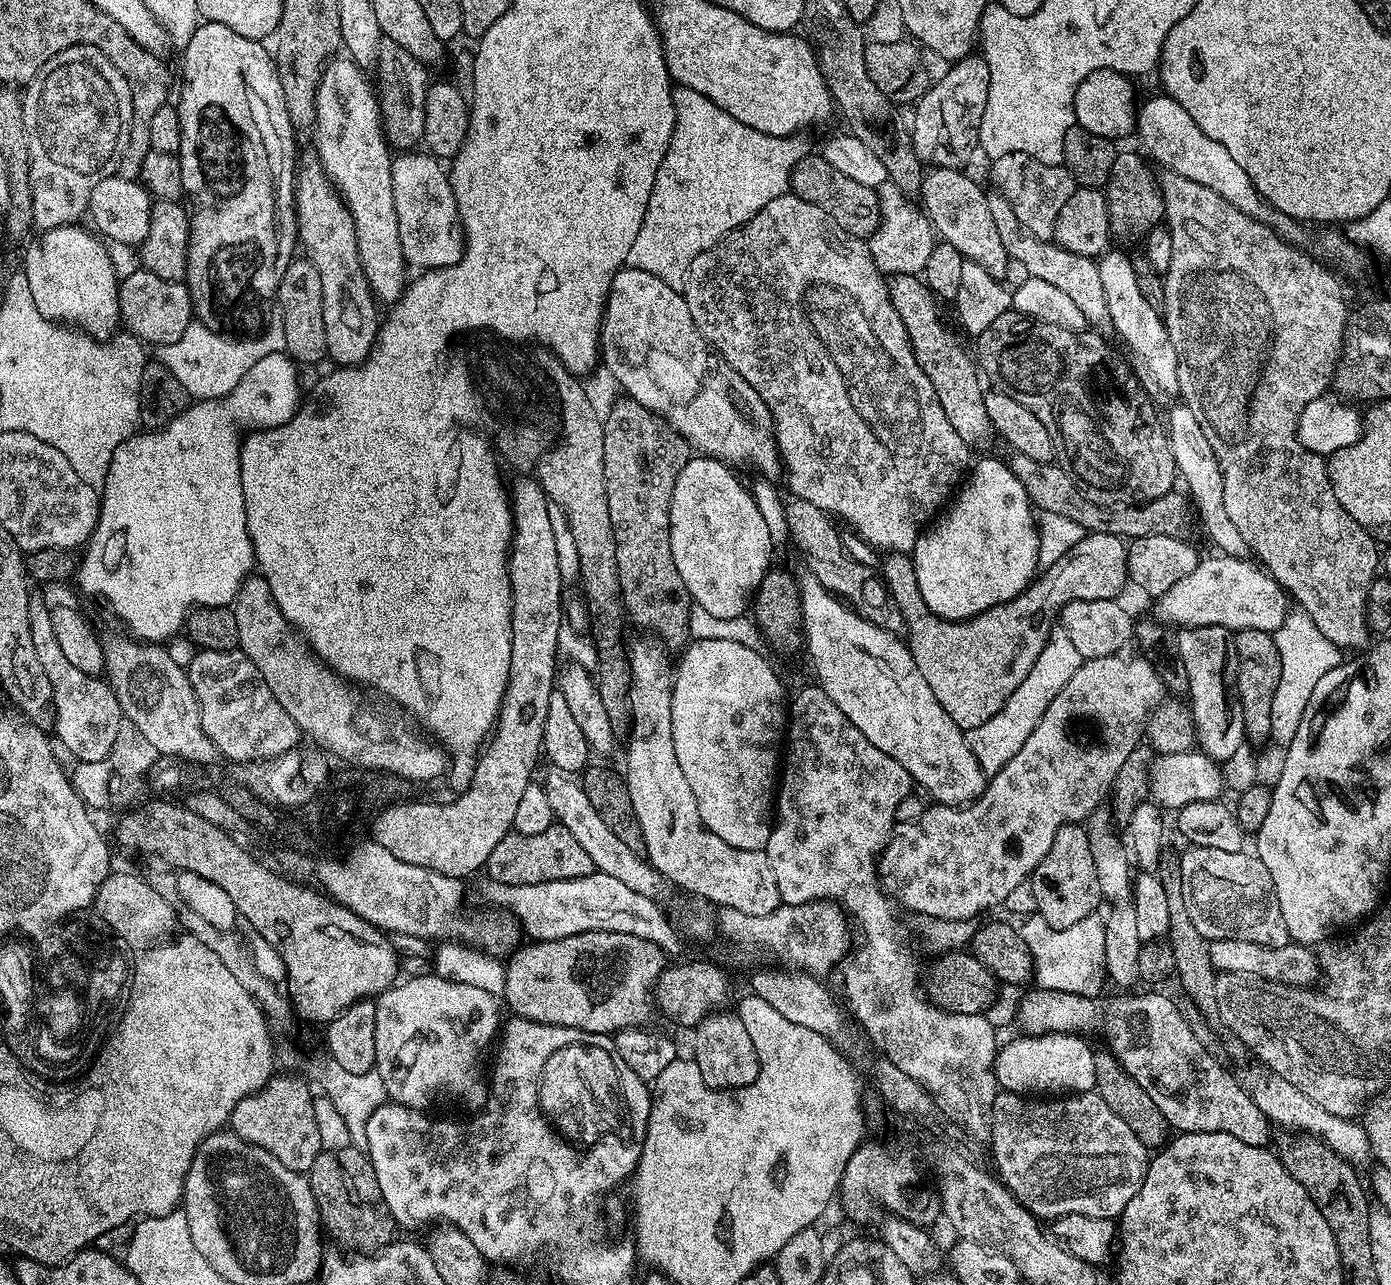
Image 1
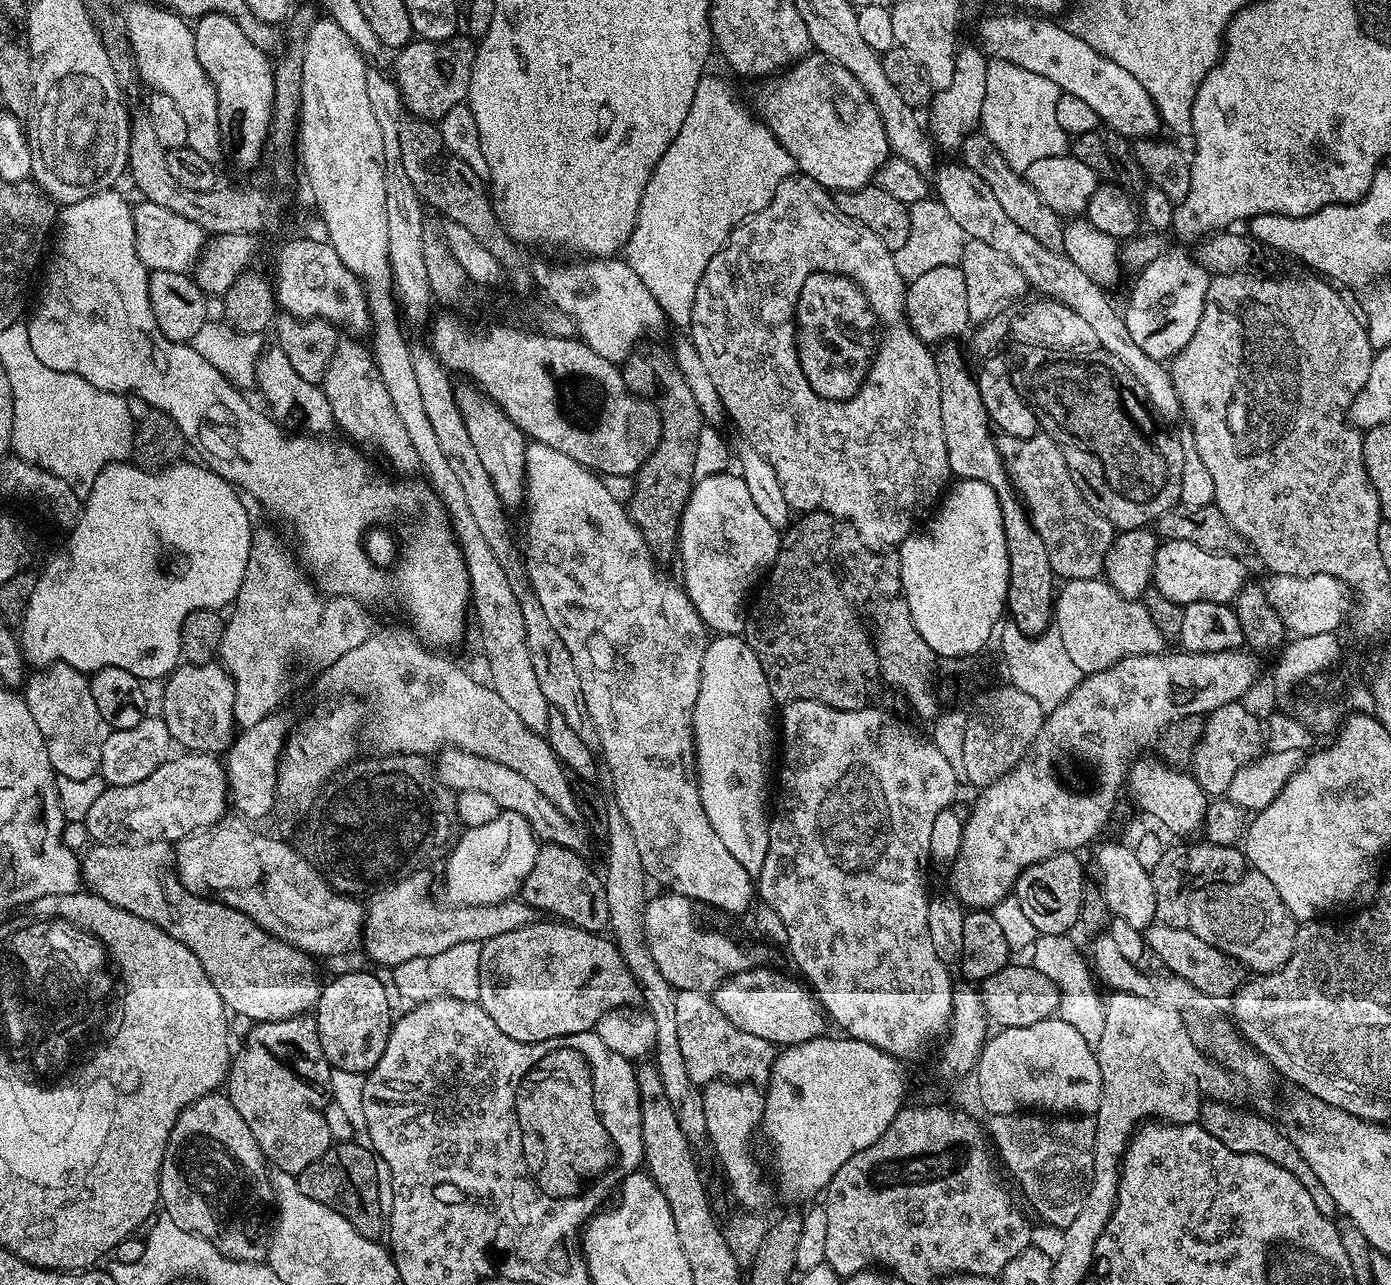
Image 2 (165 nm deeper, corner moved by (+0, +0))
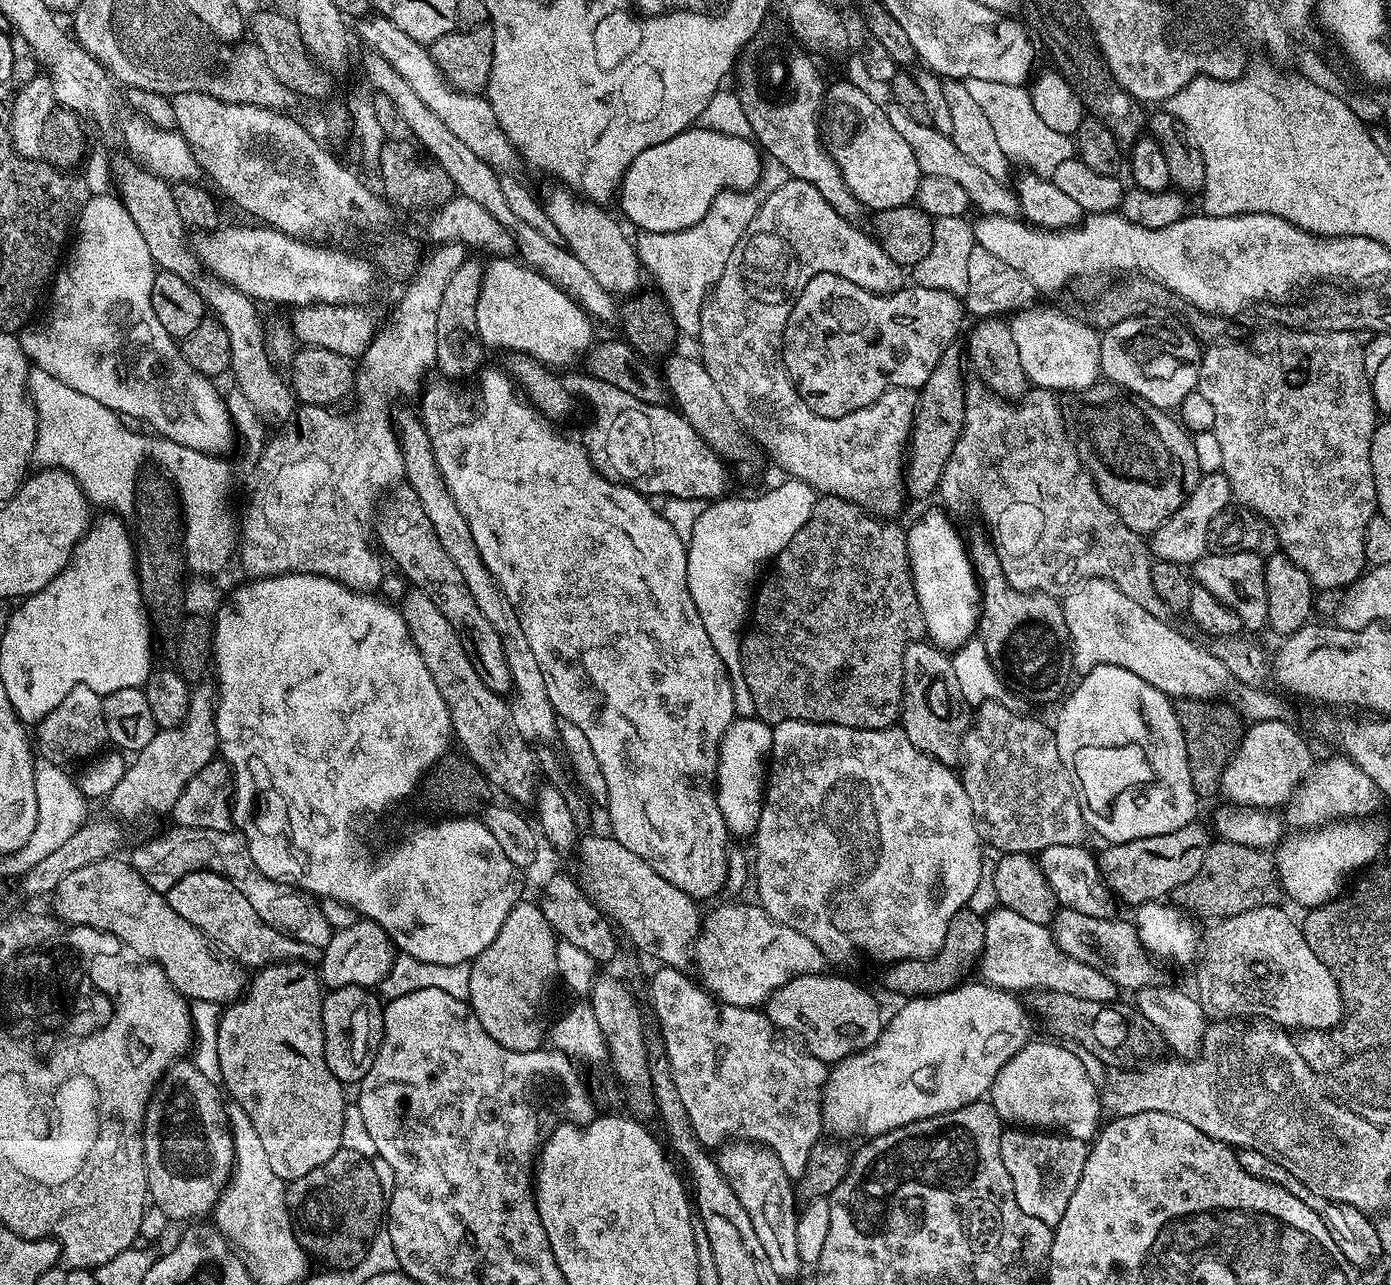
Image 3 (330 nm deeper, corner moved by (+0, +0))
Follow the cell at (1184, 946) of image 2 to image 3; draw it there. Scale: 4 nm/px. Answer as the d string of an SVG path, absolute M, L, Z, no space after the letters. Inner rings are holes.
M1060 908L1052 917L1050 927L1056 945L1067 956L1105 972L1116 983L1117 989L1135 990L1151 977L1148 975L1152 972L1153 961L1140 944L1135 923L1131 919L1116 919L1107 916L1094 918L1090 914L1078 914L1078 910Z

